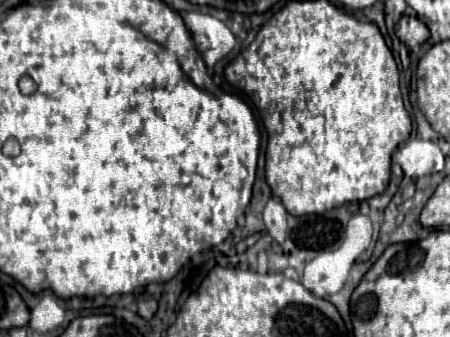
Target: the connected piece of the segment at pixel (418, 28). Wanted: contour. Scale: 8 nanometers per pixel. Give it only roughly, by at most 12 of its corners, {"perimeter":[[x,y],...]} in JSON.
{"perimeter":[[403,16],[395,34],[412,50],[429,38],[415,16]]}

